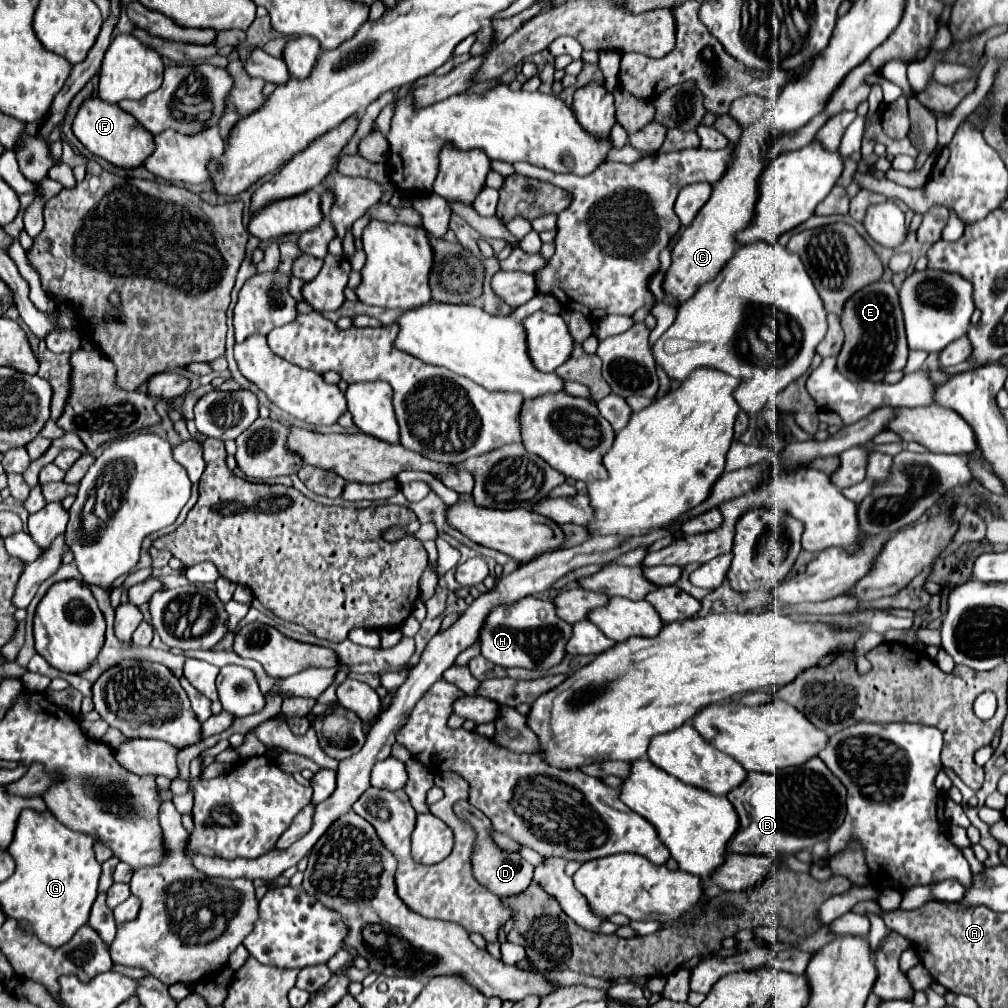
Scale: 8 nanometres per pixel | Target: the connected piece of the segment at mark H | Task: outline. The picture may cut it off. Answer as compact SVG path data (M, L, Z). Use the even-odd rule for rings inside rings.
M528 596L512 606L498 606L490 612L480 632L482 656L504 668L550 670L564 660L570 634L572 624L556 616L556 606L552 602Z

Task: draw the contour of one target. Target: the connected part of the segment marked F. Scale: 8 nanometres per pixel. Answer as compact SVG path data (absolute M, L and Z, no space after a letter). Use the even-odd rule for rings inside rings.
M90 96L88 100L84 100L84 104L80 106L76 118L74 118L74 136L98 158L108 160L114 166L122 166L122 168L136 168L142 166L146 156L150 156L150 152L154 150L154 142L150 132L138 124L138 120L134 120L134 116L130 116L128 112L124 112L118 104L110 104L104 102L100 98Z

